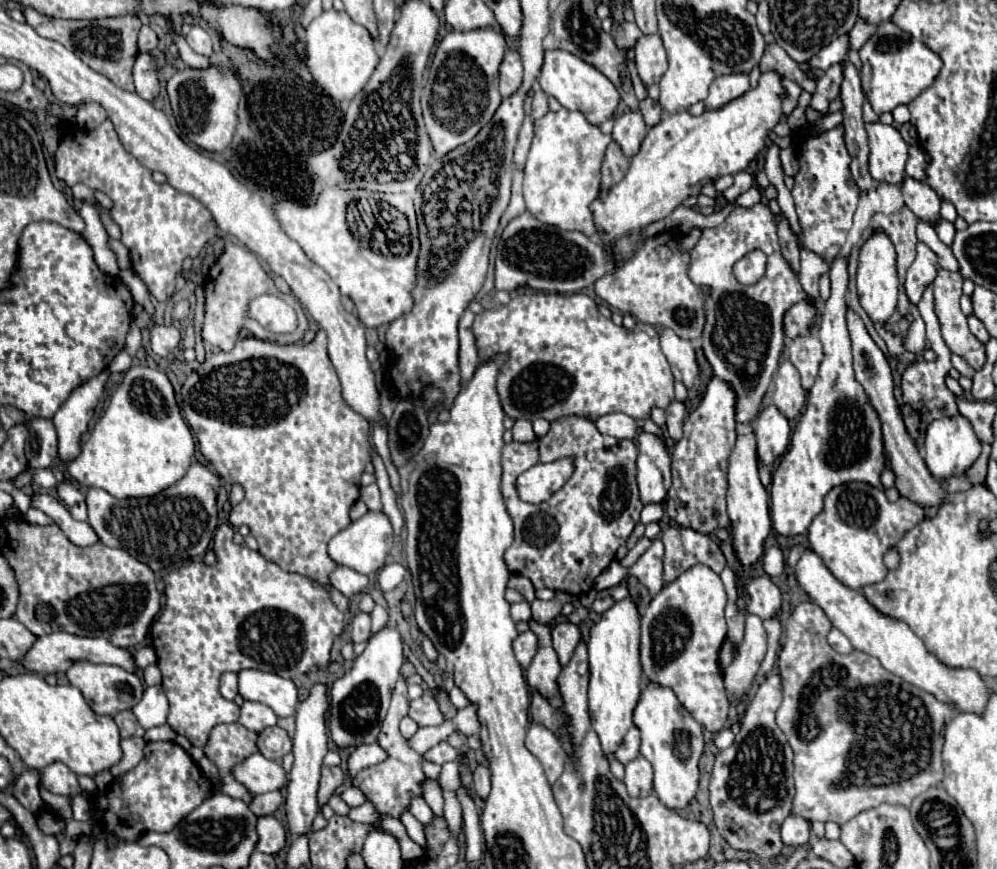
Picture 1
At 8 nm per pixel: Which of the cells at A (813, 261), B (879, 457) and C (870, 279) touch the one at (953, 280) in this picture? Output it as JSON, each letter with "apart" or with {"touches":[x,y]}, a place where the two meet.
{"A":"apart","B":"apart","C":"apart"}

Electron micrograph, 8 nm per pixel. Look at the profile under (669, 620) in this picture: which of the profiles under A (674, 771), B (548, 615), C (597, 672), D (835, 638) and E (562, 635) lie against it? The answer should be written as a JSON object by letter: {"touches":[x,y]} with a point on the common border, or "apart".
{"A":{"touches":[678,701]},"B":"apart","C":{"touches":[639,649]},"D":"apart","E":"apart"}

